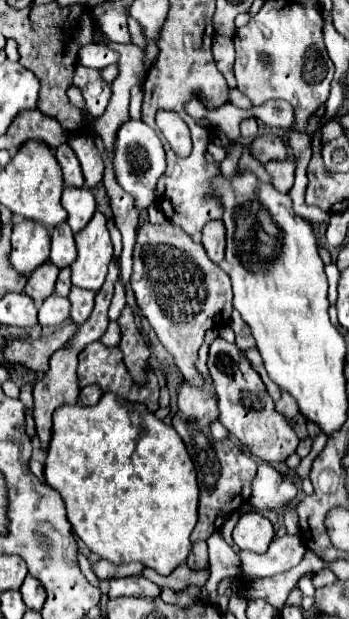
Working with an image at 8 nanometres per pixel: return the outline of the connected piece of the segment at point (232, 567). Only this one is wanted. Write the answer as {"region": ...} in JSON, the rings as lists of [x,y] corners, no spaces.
{"region":[[[214,531],[206,543],[208,543],[208,553],[210,553],[210,579],[208,579],[206,587],[202,589],[202,601],[214,603],[216,585],[224,577],[240,575],[242,563],[240,563],[240,557],[230,549],[230,545],[222,539],[222,535],[218,531]]]}

